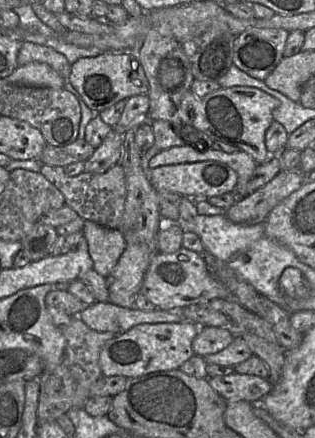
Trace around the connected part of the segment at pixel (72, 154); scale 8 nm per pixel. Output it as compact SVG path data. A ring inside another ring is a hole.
M77 138L73 143L63 147L46 145L39 162L47 166L65 167L72 163L87 161L94 151L95 148L92 145Z

